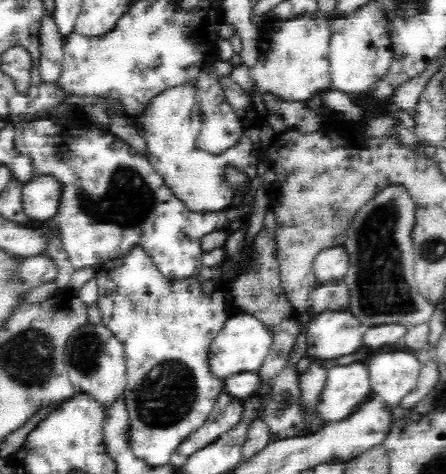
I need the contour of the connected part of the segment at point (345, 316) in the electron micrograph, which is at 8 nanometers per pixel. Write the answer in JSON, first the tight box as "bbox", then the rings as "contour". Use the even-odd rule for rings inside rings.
{"bbox":[305,309,365,361],"contour":[[[349,309],[318,313],[305,331],[308,358],[316,361],[356,352],[365,334],[361,321]]]}

